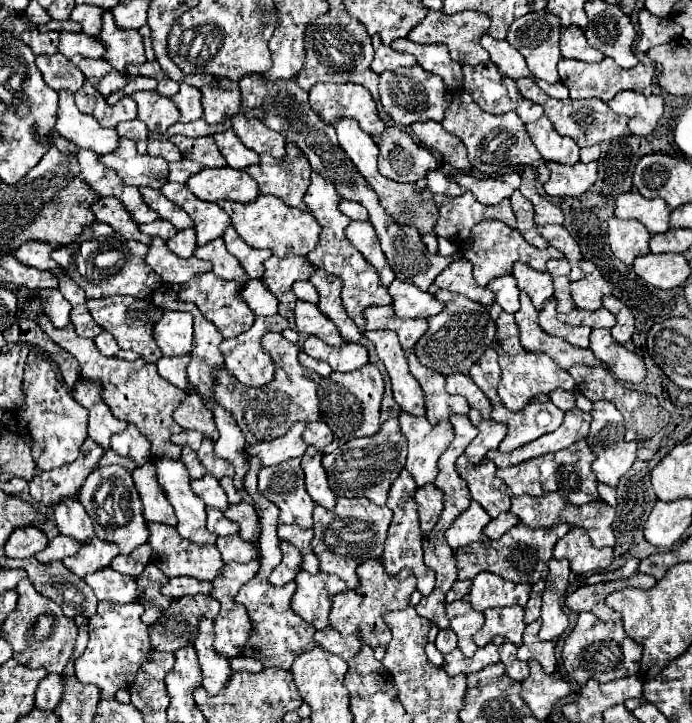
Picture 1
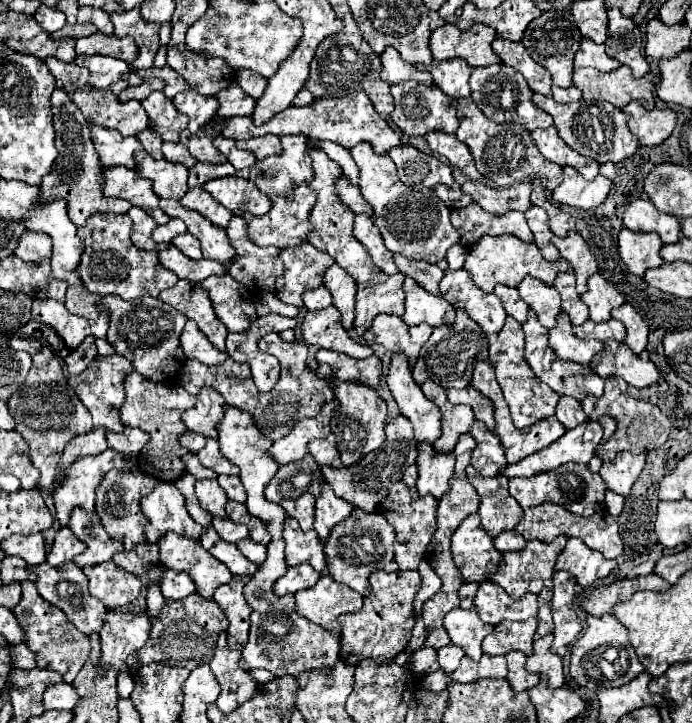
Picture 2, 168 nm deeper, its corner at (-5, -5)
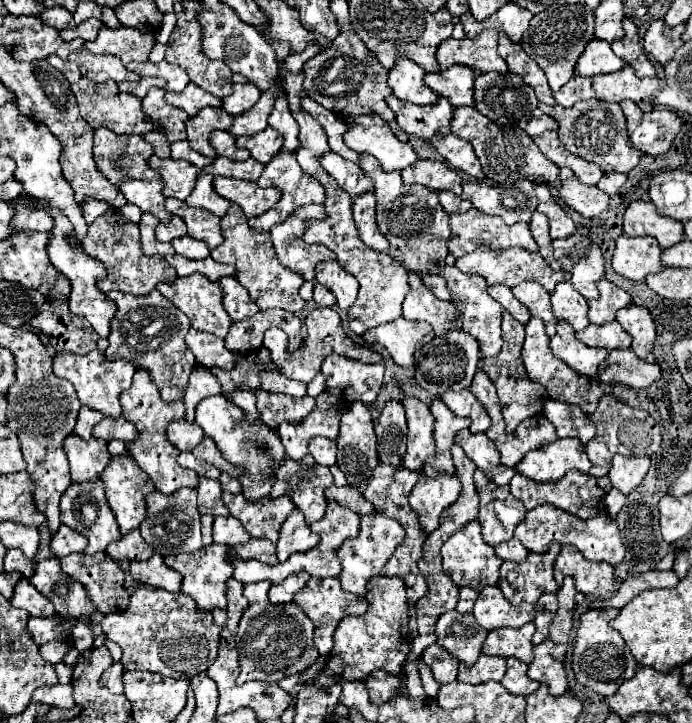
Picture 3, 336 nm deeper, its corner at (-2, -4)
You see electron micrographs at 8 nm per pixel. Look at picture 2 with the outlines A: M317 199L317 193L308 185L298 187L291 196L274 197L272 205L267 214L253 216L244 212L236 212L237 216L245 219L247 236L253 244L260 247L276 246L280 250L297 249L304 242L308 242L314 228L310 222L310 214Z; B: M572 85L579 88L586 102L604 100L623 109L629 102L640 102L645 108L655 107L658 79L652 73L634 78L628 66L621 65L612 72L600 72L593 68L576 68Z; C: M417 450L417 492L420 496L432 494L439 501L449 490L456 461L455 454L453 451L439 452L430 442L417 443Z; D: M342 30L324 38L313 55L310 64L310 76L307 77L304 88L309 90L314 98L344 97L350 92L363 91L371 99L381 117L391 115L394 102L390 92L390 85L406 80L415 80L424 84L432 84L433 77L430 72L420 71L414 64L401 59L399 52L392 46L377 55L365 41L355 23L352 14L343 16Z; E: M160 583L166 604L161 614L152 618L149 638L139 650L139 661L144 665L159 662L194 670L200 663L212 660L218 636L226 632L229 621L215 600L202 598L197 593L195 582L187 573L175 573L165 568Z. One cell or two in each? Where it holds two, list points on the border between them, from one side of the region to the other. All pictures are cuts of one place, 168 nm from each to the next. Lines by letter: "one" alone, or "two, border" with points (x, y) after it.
A: one
B: one
C: one
D: two, border (380, 55), (380, 77), (390, 84)
E: two, border (196, 593), (180, 599), (166, 599)

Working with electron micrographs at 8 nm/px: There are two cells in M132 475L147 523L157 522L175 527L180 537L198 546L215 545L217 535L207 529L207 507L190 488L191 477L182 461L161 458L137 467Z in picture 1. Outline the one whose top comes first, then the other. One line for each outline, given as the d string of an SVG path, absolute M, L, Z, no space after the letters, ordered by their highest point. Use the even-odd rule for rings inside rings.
M168 458L158 459L155 462L155 472L157 472L158 484L162 486L163 492L166 493L167 500L174 506L175 516L178 518L175 529L180 537L198 546L215 545L217 535L207 529L207 507L203 505L202 500L199 500L199 497L196 497L192 488L190 488L191 477L182 461Z
M148 462L142 467L137 467L132 475L142 502L142 515L146 522L163 523L175 527L178 518L175 516L174 506L167 500L166 493L158 484L155 462Z

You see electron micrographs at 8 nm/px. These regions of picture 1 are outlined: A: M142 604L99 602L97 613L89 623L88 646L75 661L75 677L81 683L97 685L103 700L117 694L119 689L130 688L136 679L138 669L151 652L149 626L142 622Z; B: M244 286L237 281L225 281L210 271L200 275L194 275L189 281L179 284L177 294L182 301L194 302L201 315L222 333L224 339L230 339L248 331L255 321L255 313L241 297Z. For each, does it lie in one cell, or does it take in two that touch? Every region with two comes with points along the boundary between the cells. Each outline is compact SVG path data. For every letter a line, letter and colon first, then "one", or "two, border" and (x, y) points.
A: one
B: one

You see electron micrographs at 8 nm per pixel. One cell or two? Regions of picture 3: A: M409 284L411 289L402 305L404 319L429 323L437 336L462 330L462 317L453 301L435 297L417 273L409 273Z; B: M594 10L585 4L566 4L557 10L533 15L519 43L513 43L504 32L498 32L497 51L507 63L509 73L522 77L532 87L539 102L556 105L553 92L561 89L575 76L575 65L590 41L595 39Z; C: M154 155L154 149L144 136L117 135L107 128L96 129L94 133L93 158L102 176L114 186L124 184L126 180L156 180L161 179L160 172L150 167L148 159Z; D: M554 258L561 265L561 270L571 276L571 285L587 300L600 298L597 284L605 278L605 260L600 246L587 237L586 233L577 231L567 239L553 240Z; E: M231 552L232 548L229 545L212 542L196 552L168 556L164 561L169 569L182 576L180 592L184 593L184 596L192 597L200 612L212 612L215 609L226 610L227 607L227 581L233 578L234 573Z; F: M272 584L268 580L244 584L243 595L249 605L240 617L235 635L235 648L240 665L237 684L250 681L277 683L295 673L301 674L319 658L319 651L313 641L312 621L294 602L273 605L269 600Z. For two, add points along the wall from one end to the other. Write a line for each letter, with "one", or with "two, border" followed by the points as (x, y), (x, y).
A: one
B: two, border (521, 42), (523, 50), (541, 68), (549, 87), (553, 91)
C: one
D: one
E: one
F: one

